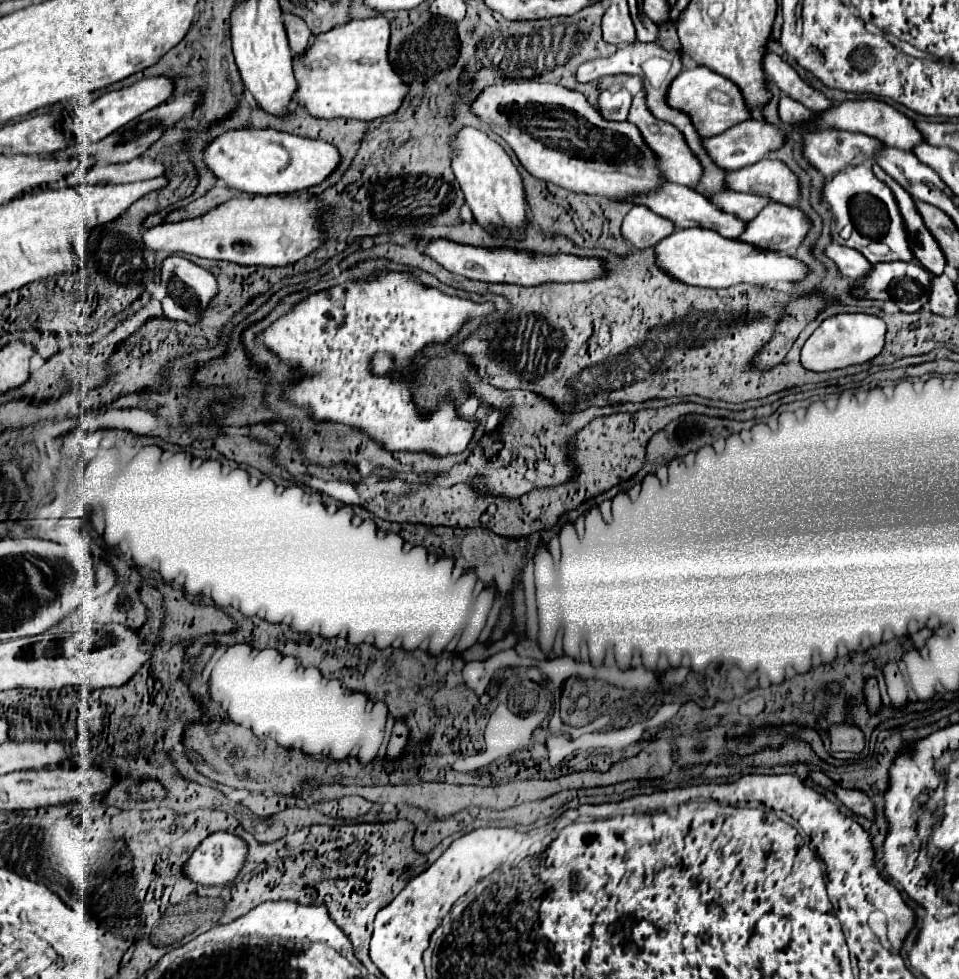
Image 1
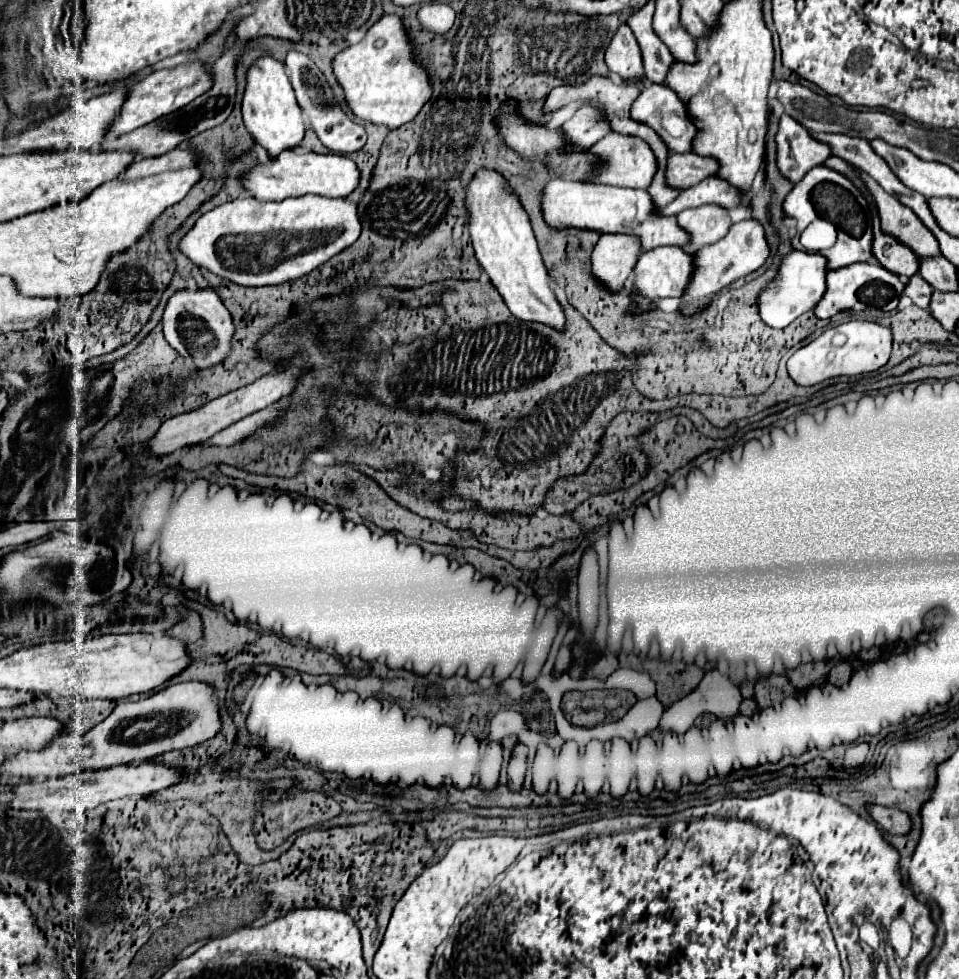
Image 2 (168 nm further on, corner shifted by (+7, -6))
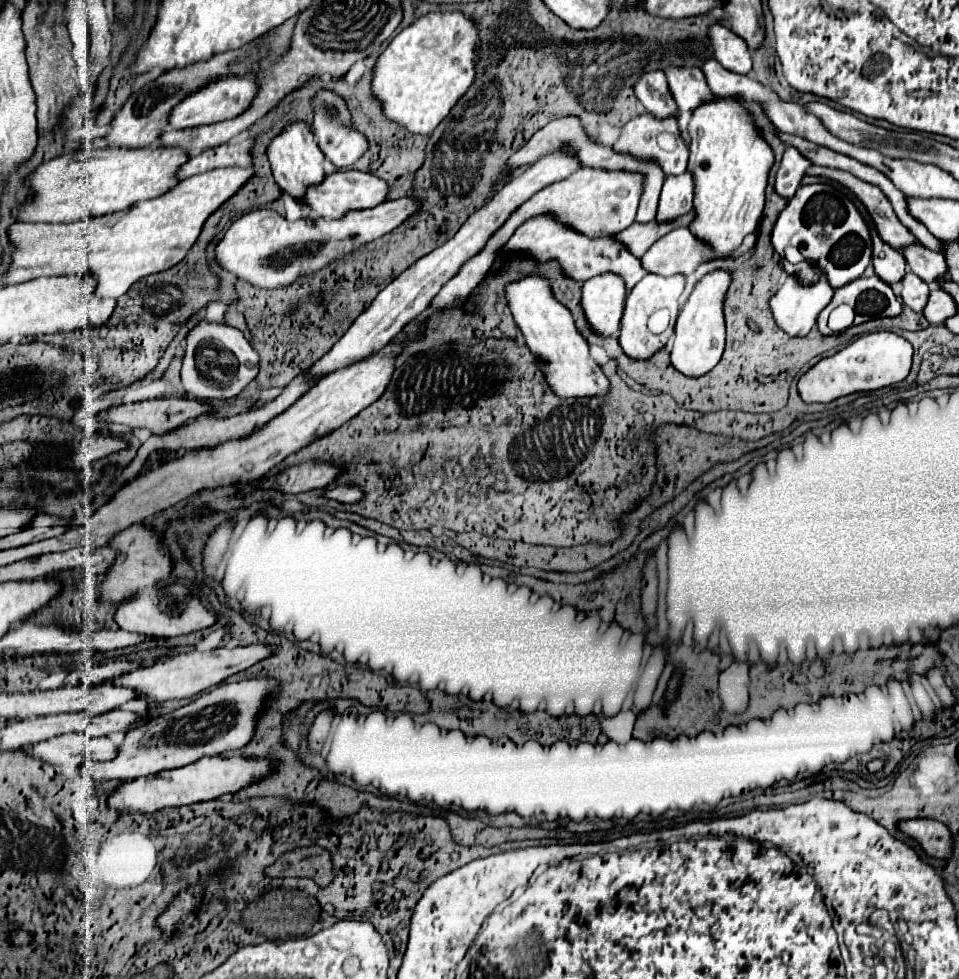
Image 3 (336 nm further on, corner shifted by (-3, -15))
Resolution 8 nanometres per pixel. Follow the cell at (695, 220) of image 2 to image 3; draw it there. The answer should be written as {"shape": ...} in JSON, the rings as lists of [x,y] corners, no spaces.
{"shape":[[[684,226],[662,236],[642,258],[644,270],[660,276],[690,276],[698,264],[712,260],[712,250]]]}

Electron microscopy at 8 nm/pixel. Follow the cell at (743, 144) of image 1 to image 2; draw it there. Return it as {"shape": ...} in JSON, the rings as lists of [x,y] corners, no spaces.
{"shape":[[[690,151],[686,155],[674,155],[672,153],[668,159],[666,179],[672,187],[688,189],[688,187],[700,183],[702,179],[716,175],[718,165],[720,163],[716,163],[714,157],[702,157],[702,155],[696,155],[694,151]]]}

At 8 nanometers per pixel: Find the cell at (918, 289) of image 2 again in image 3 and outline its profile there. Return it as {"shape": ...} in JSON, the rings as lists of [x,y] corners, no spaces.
{"shape":[[[906,272],[904,280],[902,280],[902,302],[906,306],[910,306],[914,312],[922,312],[926,300],[928,300],[928,284],[924,284],[924,280],[920,280],[916,274]]]}

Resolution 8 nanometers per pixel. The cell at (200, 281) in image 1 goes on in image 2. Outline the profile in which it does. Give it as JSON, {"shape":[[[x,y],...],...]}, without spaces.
{"shape":[[[180,289],[168,299],[162,313],[164,337],[166,341],[184,357],[192,359],[192,365],[212,367],[220,363],[230,351],[230,337],[234,333],[232,317],[222,305],[220,297],[212,289]]]}

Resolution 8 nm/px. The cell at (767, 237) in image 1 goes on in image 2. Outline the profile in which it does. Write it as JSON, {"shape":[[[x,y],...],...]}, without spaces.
{"shape":[[[748,217],[740,223],[734,223],[734,227],[728,231],[726,237],[722,237],[718,243],[706,245],[702,247],[696,257],[694,257],[694,279],[690,281],[686,295],[682,297],[682,313],[692,315],[696,311],[700,311],[716,291],[720,291],[722,287],[730,285],[732,281],[756,271],[758,267],[762,267],[768,259],[770,247],[768,247],[768,239],[766,239],[766,231],[762,227],[760,221]]]}

